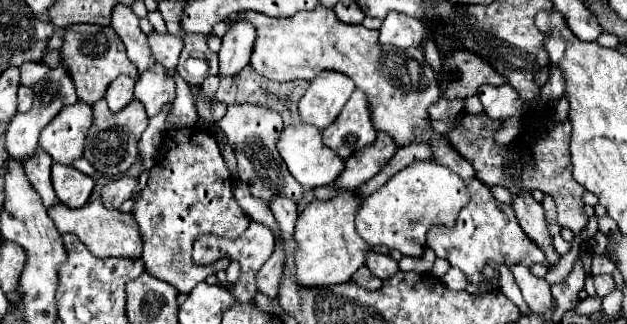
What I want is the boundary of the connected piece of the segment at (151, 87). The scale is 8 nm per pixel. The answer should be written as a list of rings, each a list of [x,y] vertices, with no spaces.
[[[155,63],[153,69],[137,79],[135,99],[145,105],[149,117],[157,115],[163,105],[175,101],[175,81],[165,79],[165,71],[167,69],[161,63]]]

